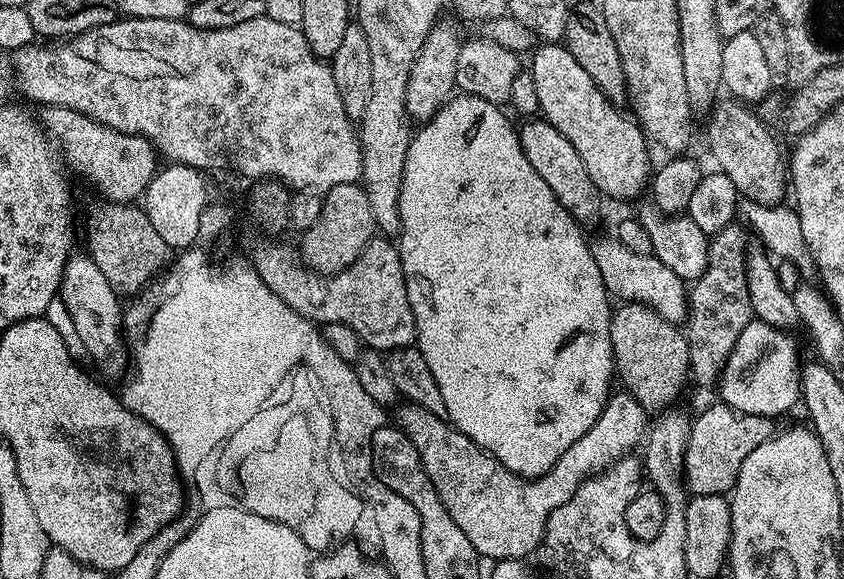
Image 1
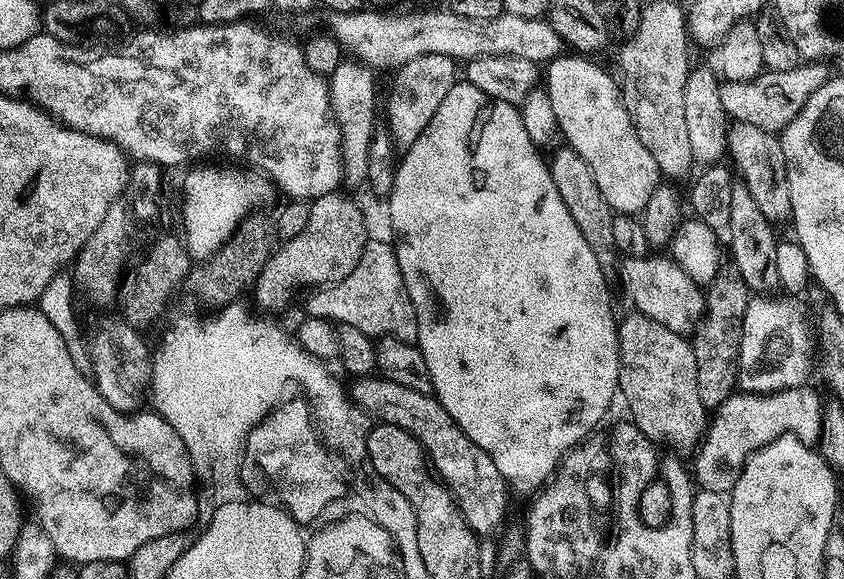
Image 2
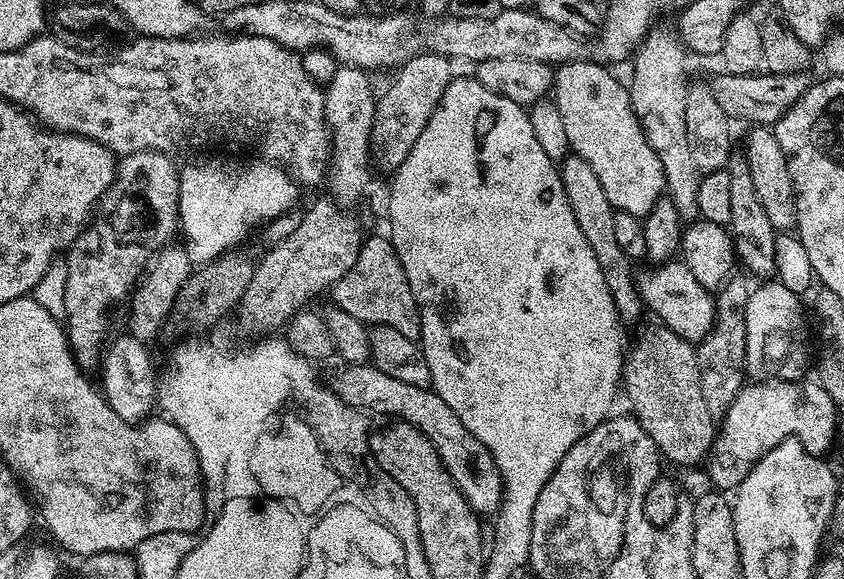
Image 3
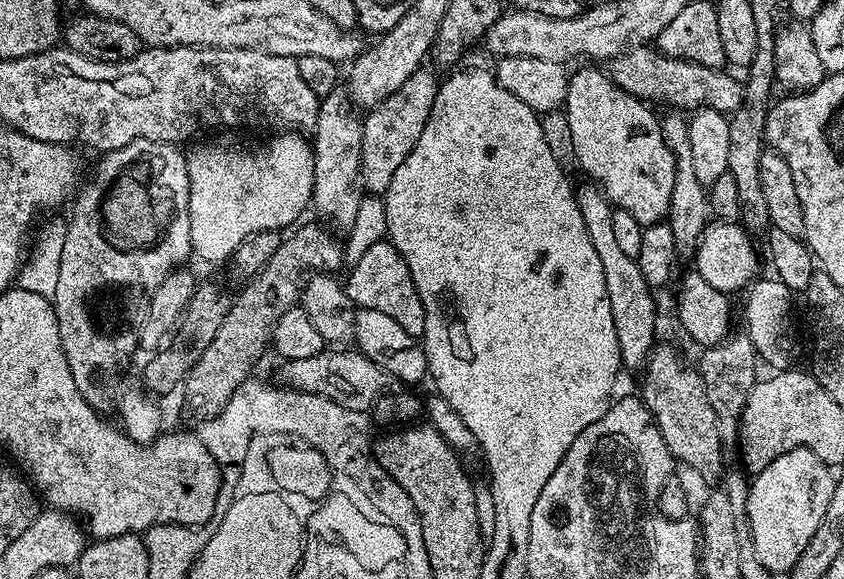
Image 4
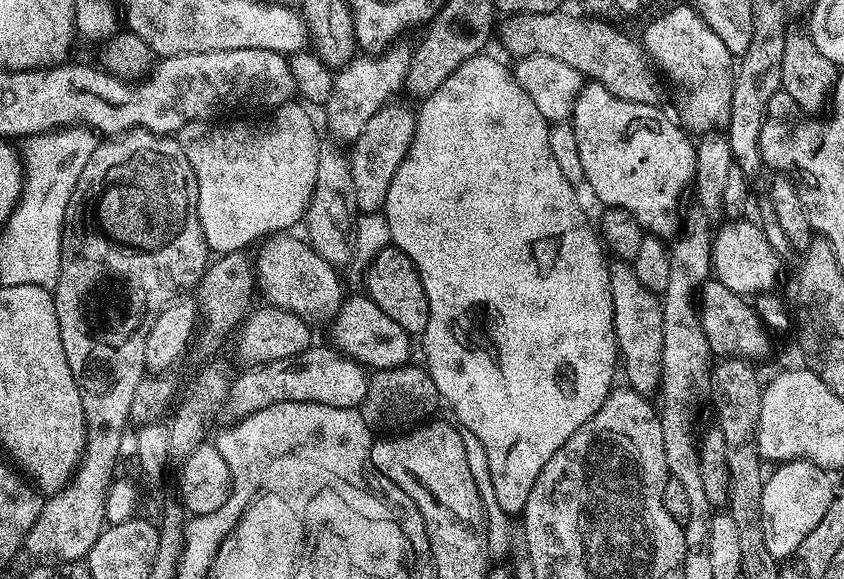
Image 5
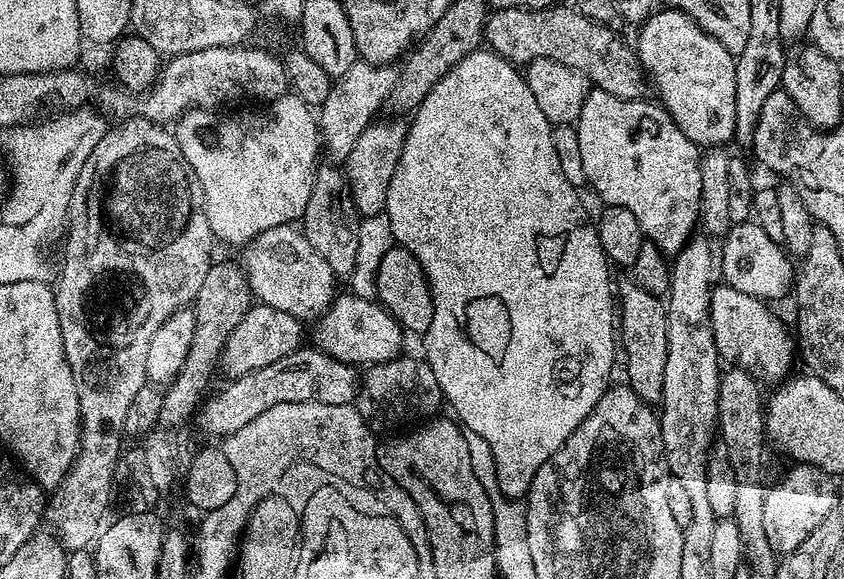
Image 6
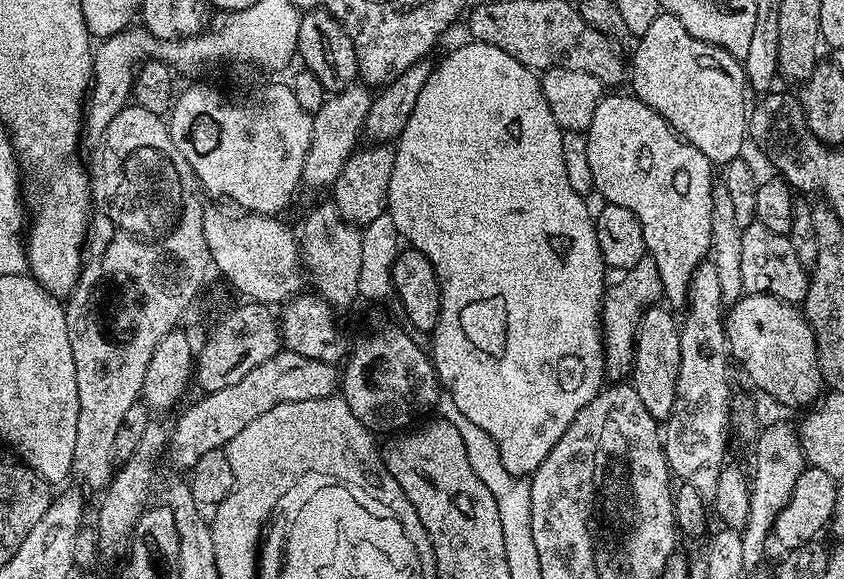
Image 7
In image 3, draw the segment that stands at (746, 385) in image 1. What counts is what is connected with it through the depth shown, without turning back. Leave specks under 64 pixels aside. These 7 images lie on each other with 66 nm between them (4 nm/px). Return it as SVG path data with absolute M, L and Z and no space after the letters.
M760 282L757 288L753 287L748 293L746 302L746 358L744 359L744 370L747 379L752 382L773 382L775 380L800 380L803 377L804 367L809 367L810 356L808 360L808 328L804 325L804 308L800 305L801 297L792 293L786 286L779 282Z

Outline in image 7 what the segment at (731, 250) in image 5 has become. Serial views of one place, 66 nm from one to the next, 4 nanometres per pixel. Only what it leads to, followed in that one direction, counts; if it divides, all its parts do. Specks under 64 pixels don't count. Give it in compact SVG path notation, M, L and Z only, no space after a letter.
M753 222L742 231L742 286L749 296L773 296L787 304L799 305L806 298L810 276L798 260L787 235Z

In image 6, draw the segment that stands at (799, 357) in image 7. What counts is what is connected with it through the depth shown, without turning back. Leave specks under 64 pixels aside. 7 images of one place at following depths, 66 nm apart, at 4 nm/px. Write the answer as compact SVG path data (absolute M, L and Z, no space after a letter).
M720 282L712 289L710 326L714 330L714 346L718 346L718 354L725 361L732 360L728 362L735 362L761 381L780 382L793 371L794 340L789 325L787 328L768 308L771 307L765 301Z

